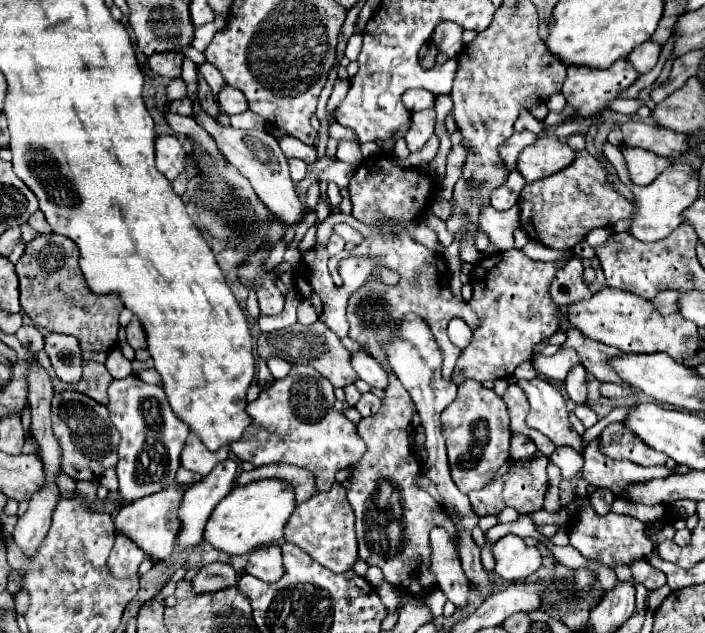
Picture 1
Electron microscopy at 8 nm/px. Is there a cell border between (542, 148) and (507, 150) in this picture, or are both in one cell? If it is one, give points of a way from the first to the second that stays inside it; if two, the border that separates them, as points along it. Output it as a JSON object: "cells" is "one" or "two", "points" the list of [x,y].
{"cells":"two","points":[[515,169],[520,152],[522,152],[522,150],[524,150],[526,146],[534,144],[534,142],[539,138],[539,135]]}

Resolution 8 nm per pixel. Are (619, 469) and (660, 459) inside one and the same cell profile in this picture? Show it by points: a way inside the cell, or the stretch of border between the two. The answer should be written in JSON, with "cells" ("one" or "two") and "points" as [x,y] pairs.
{"cells":"two","points":[[599,436],[599,451],[612,460],[630,460],[634,464],[645,467],[666,465]]}

